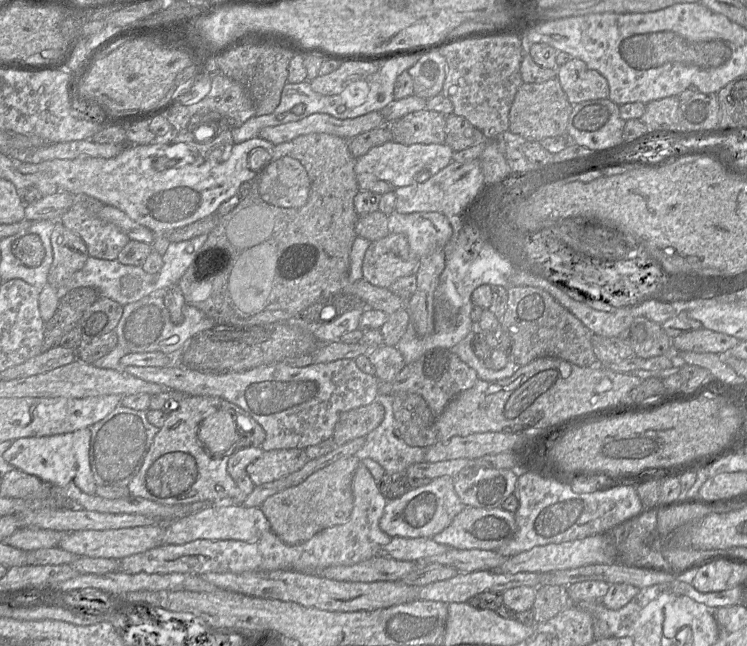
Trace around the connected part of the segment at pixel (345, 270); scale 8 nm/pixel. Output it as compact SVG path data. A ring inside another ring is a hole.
M310 133L275 145L270 162L251 181L247 196L231 212L218 216L217 225L208 234L195 261L178 281L186 303L199 309L216 324L227 326L289 322L307 307L338 293L358 296L366 309L381 310L388 315L405 308L407 300L389 288L371 285L364 279L357 282L349 280L350 252L359 237L355 229L359 216L355 210L354 197L360 190L355 173L357 158L350 153L348 141L327 133ZM265 241L273 244L278 252L273 288L260 312L245 313L237 308L229 295L230 273L240 252Z

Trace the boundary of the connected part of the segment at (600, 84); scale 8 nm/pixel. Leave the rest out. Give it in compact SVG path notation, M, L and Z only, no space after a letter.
M577 58L557 68L557 78L571 104L609 97L606 78Z

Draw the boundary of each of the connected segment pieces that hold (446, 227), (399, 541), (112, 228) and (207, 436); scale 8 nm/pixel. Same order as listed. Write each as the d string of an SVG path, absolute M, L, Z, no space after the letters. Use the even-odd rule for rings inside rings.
M393 211L388 221L390 233L405 235L419 260L435 250L444 249L453 236L449 219L438 212L404 214Z
M394 537L381 548L379 555L417 563L428 557L442 554L449 548L451 547L436 543L432 538Z
M86 194L73 195L72 206L58 221L81 237L90 257L116 260L130 238L118 227L97 216L104 203Z
M217 410L201 423L199 436L212 452L222 454L236 441L237 423L227 411Z

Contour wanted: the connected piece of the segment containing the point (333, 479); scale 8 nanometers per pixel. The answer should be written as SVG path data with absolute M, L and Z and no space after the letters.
M357 456L341 458L316 471L300 484L268 497L259 508L269 521L271 531L285 544L296 545L326 528L346 523L353 509L352 477L360 463Z

